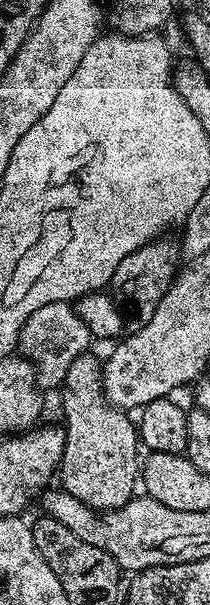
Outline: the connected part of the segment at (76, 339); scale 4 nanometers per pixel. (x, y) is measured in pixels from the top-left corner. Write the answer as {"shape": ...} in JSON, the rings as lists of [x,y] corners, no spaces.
{"shape":[[[50,302],[46,306],[42,306],[42,310],[34,310],[34,314],[30,314],[30,318],[26,318],[26,322],[20,327],[18,348],[27,359],[35,364],[37,385],[44,390],[47,388],[59,389],[66,378],[66,370],[70,370],[70,362],[74,362],[74,358],[89,351],[88,342],[90,343],[90,335],[86,323],[79,318],[75,307],[68,302]]]}

